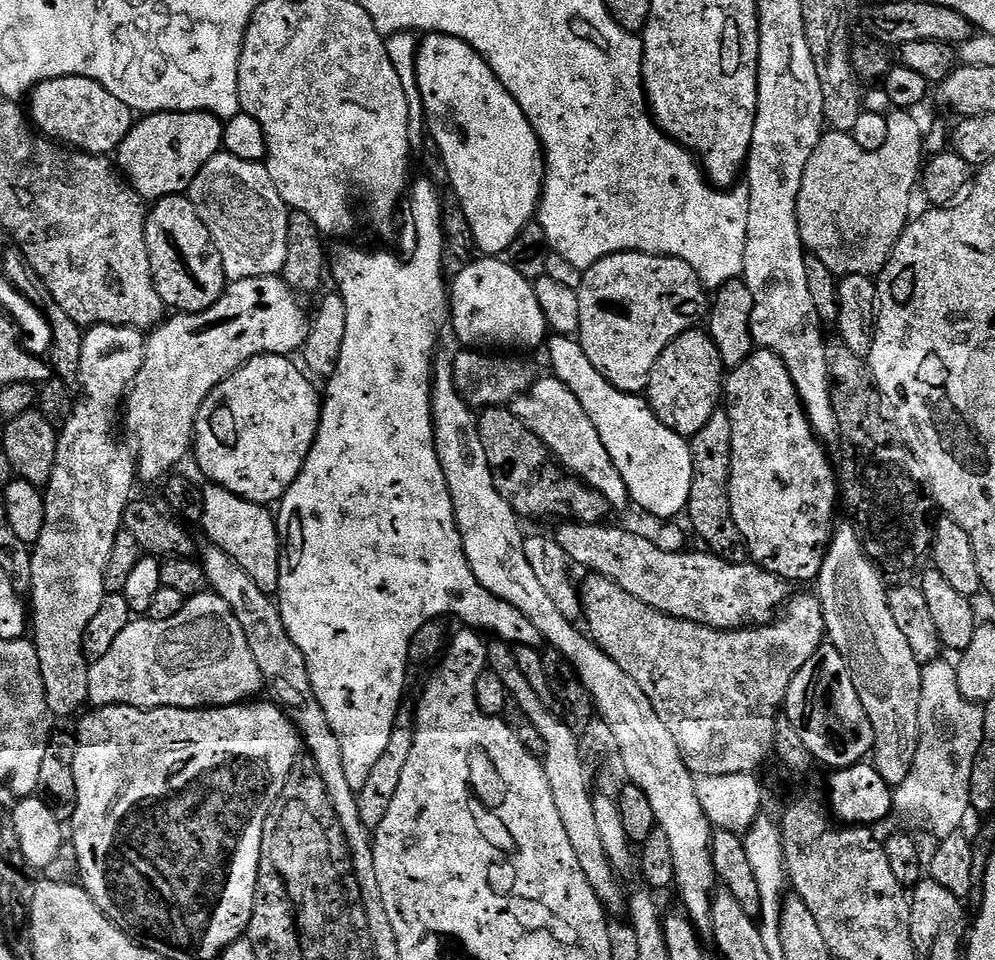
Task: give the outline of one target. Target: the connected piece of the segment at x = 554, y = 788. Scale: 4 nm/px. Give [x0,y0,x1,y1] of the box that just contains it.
[488,642,626,913]

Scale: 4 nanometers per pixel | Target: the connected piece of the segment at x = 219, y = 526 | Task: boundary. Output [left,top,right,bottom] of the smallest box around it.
[202,483,282,594]

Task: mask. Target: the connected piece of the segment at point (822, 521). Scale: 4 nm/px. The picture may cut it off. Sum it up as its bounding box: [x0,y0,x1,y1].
[726,350,837,582]

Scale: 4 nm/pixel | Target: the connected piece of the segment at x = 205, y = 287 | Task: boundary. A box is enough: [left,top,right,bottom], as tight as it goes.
[144,195,226,314]

